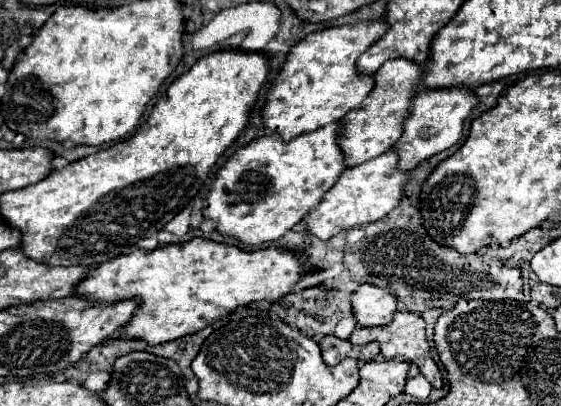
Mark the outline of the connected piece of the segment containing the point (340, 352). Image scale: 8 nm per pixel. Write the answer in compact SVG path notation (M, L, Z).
M324 336L320 340L320 350L322 350L322 358L328 366L336 366L348 356L358 358L358 346L350 344L348 340L340 340L336 336Z

